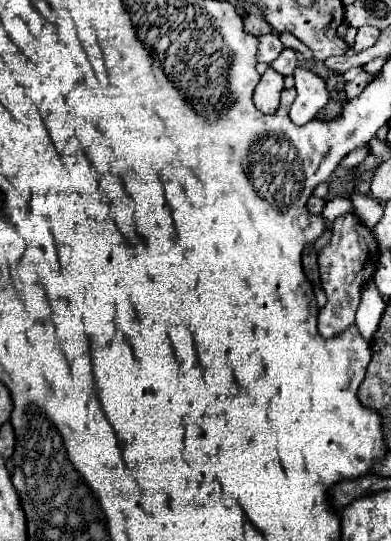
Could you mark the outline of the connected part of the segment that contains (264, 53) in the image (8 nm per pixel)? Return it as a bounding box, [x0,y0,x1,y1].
[258,34,284,64]

